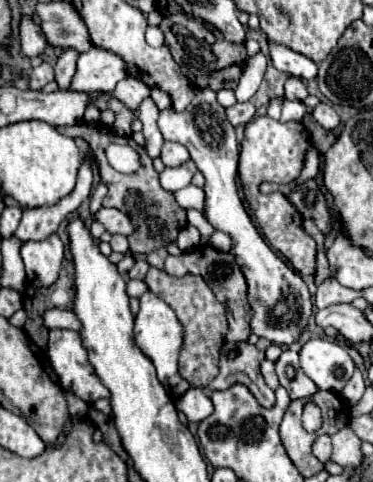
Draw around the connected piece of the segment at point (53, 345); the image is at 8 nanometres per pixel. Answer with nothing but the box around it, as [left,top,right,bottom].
[48,329,110,403]

